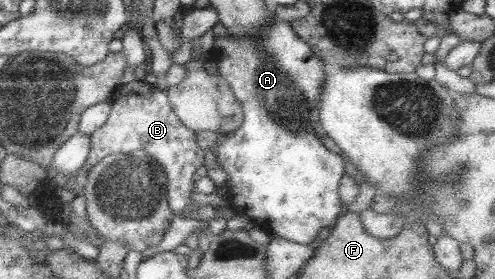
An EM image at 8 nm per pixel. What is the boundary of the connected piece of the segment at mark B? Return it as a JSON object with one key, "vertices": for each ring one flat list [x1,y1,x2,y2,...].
{"vertices":[[131,81,131,83,118,84,110,95,111,111,109,117,99,126,99,129,89,134,89,150,85,159,83,169,91,170,103,157,110,154,126,154,135,151,144,152,161,169,166,179,165,197,171,213,175,216,183,211,183,215,193,217,195,213,192,208,195,207,192,199,189,197,192,190,192,181,195,179,195,171,204,162,204,150,197,145,195,132,187,129,176,117,168,105,164,90,156,85,149,85,144,81]]}

